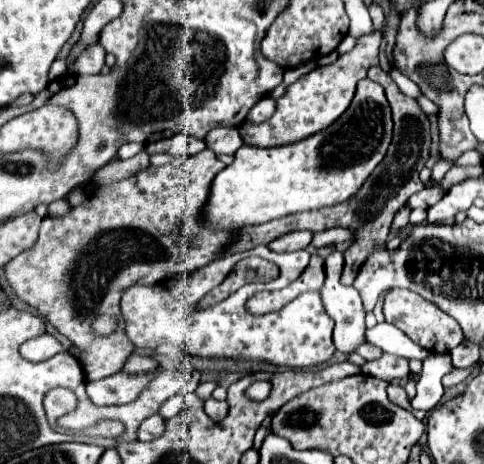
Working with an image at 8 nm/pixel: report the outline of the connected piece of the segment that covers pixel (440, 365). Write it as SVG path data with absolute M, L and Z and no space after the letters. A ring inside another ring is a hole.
M432 352L422 364L424 368L416 386L414 404L420 402L422 410L432 410L440 402L440 396L442 396L442 376L454 370L454 366L452 366L450 354L432 354Z

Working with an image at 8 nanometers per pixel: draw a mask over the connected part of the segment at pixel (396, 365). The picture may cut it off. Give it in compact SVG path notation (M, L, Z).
M382 354L378 360L364 362L362 372L390 382L392 378L404 378L404 376L410 374L408 362L410 362L408 358L400 358L400 356L392 356L392 354Z

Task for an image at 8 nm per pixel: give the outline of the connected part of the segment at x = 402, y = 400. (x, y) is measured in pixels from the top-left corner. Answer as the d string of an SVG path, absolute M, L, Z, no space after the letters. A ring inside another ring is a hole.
M388 386L388 398L394 404L398 404L400 408L408 408L410 412L414 412L414 408L410 406L410 400L408 400L408 394L406 394L404 388L400 388L400 386Z

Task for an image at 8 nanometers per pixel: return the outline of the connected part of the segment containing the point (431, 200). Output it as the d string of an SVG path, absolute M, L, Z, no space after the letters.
M424 188L422 192L414 194L414 196L408 200L408 206L410 206L410 208L430 208L430 206L436 204L442 196L444 196L444 192L442 192L440 188Z

